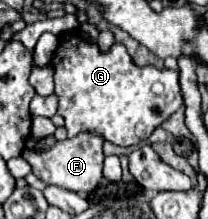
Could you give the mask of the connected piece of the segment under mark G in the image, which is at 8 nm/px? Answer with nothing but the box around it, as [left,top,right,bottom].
[47,30,183,146]

